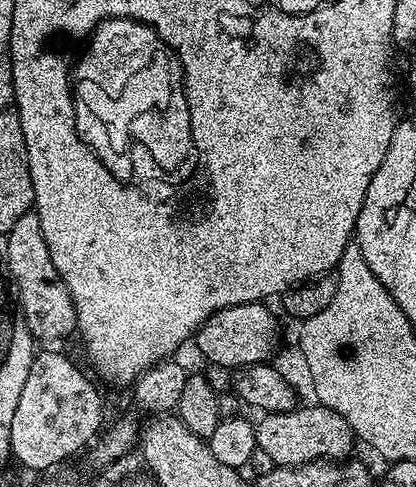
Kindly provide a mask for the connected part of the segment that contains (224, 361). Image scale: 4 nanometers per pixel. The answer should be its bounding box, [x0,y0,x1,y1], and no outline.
[196,302,278,370]

